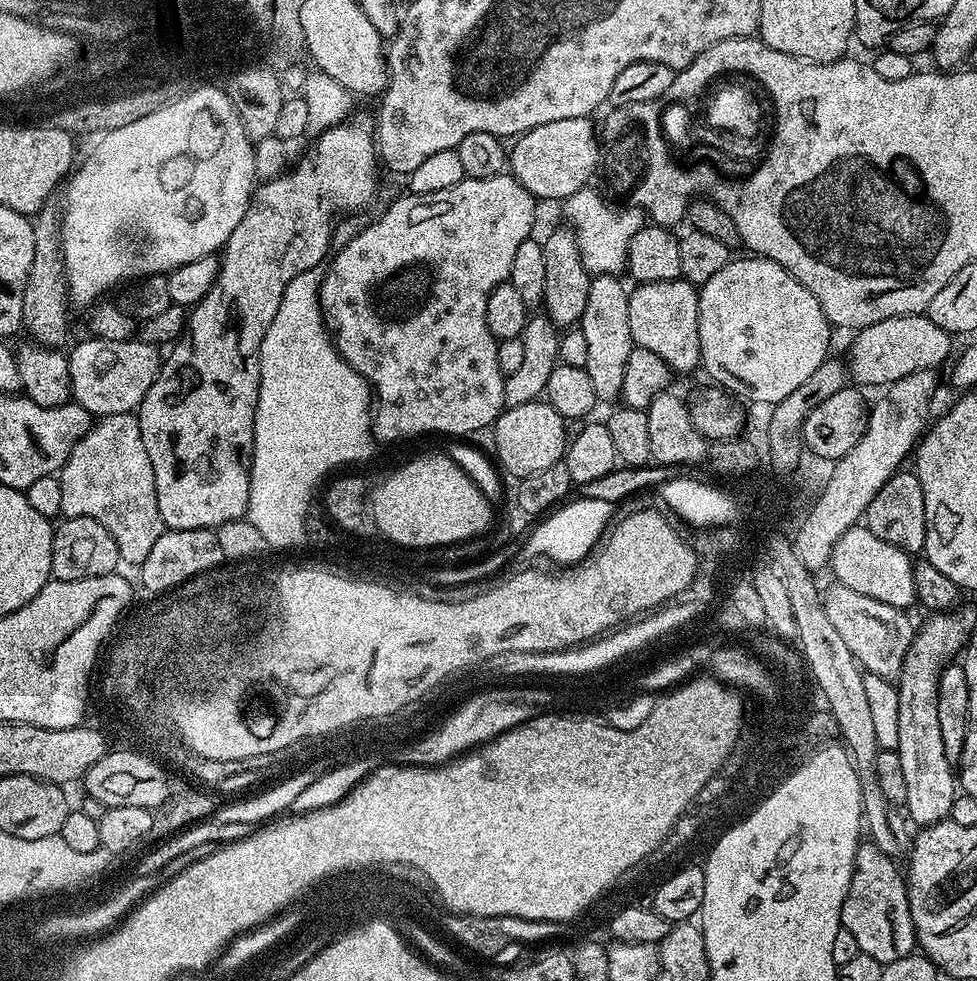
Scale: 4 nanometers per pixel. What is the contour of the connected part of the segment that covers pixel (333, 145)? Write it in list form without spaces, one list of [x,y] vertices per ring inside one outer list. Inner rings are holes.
[[[345,119],[343,122],[336,124],[332,128],[328,128],[325,132],[319,133],[315,137],[316,140],[312,144],[312,149],[301,158],[297,159],[283,174],[274,177],[272,180],[263,181],[252,193],[252,203],[249,204],[246,214],[242,218],[242,222],[238,222],[238,226],[234,229],[234,234],[230,234],[230,238],[224,243],[222,255],[219,257],[220,273],[216,276],[214,286],[210,286],[210,290],[205,294],[197,304],[191,305],[190,311],[186,316],[186,328],[184,335],[171,345],[170,351],[166,359],[161,363],[160,373],[154,378],[153,385],[150,386],[149,393],[146,394],[145,400],[140,404],[138,415],[140,418],[140,429],[142,430],[142,443],[146,445],[146,454],[150,454],[150,462],[154,466],[154,486],[158,494],[158,514],[162,514],[162,522],[165,529],[177,528],[178,530],[198,530],[199,528],[211,528],[213,530],[222,527],[226,522],[234,522],[235,520],[245,519],[248,510],[248,498],[250,496],[250,474],[248,468],[252,464],[252,447],[254,446],[254,418],[256,417],[256,407],[258,406],[258,386],[260,385],[260,347],[262,346],[262,338],[266,338],[266,330],[270,330],[270,322],[274,322],[274,314],[278,314],[278,306],[282,302],[282,298],[286,294],[286,286],[290,286],[290,282],[298,274],[310,272],[319,269],[325,263],[326,257],[329,255],[328,247],[332,244],[332,227],[336,224],[336,215],[339,212],[352,212],[355,208],[364,208],[376,196],[376,168],[378,169],[378,149],[374,139],[374,128],[371,123],[366,124],[362,120]]]

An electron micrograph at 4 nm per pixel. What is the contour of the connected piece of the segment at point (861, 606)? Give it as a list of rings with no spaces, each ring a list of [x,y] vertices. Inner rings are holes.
[[[833,583],[829,592],[823,593],[826,618],[838,630],[842,642],[846,642],[850,654],[854,654],[857,664],[864,672],[895,674],[899,677],[898,664],[904,664],[902,652],[906,646],[912,645],[914,622],[906,622],[902,614],[896,614],[896,608],[886,602],[878,602],[878,598],[866,598],[866,594],[858,594],[858,590],[850,590],[850,586]]]

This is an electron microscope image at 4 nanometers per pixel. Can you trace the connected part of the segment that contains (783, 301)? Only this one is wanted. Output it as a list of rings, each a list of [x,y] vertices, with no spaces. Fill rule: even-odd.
[[[755,254],[749,255],[747,258],[749,260],[729,259],[728,264],[722,266],[722,270],[718,270],[718,274],[714,274],[714,278],[710,278],[705,284],[699,285],[698,342],[700,343],[700,363],[703,371],[708,371],[708,376],[712,379],[709,381],[713,385],[727,390],[733,397],[739,398],[741,396],[744,400],[753,400],[756,404],[771,406],[777,404],[782,398],[786,398],[786,394],[793,392],[802,382],[806,382],[806,378],[810,378],[810,374],[814,374],[814,370],[818,370],[818,366],[822,366],[822,362],[829,359],[828,343],[832,340],[834,328],[828,323],[818,298],[814,298],[814,294],[810,294],[810,290],[806,290],[806,286],[802,286],[802,282],[795,280],[786,269],[778,266],[778,262],[766,260],[763,256]]]

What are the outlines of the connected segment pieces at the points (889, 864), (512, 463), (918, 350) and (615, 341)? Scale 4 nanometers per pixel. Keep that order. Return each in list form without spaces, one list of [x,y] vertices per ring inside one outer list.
[[[871,842],[861,843],[852,857],[850,886],[844,893],[839,927],[850,930],[861,952],[874,958],[879,964],[889,964],[898,958],[906,958],[917,951],[916,931],[910,918],[908,885],[905,873],[893,857],[882,854]]]
[[[543,399],[505,407],[490,429],[499,467],[505,473],[508,471],[513,478],[519,478],[538,474],[538,470],[561,463],[570,443],[566,438],[564,421],[558,410],[551,408]]]
[[[926,314],[886,318],[859,329],[855,336],[856,341],[846,355],[846,367],[851,379],[860,386],[878,386],[880,381],[891,380],[892,377],[936,370],[948,355],[953,355],[953,337],[948,329],[938,326]]]
[[[597,275],[590,286],[590,298],[586,298],[586,310],[578,321],[582,334],[586,334],[587,361],[584,367],[590,374],[597,401],[616,400],[622,390],[622,377],[626,374],[626,358],[630,358],[632,335],[630,334],[629,289],[619,275]]]

